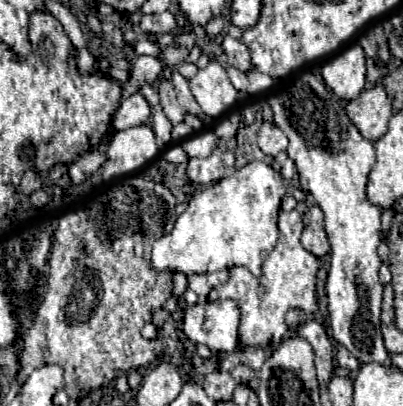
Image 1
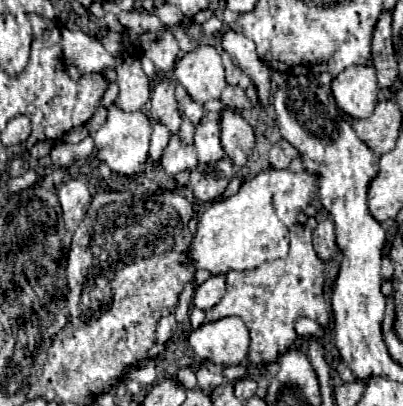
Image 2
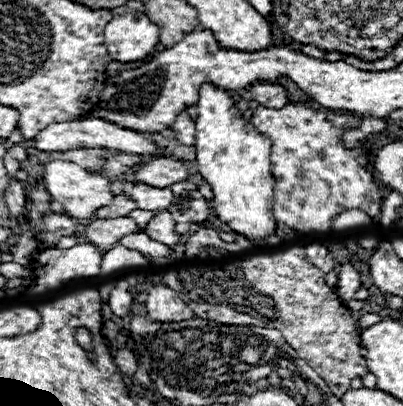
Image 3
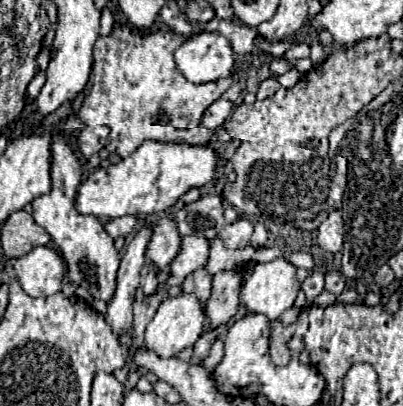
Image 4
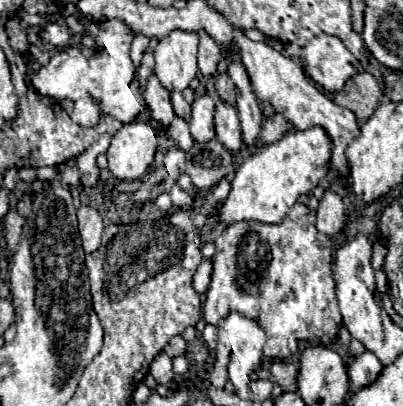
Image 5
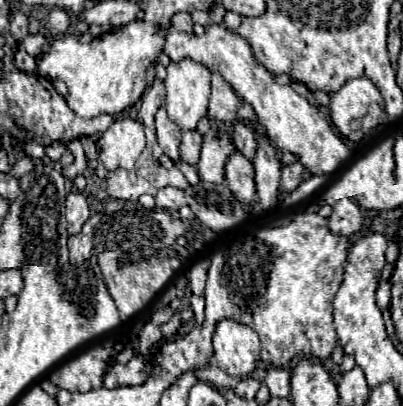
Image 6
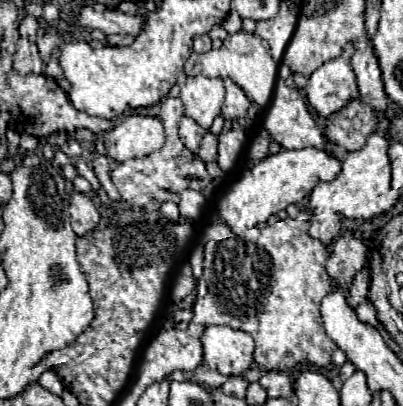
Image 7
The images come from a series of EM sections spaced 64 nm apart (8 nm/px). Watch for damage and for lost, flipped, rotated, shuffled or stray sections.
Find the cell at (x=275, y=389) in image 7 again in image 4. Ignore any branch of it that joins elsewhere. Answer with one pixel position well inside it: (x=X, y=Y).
(x=173, y=17)

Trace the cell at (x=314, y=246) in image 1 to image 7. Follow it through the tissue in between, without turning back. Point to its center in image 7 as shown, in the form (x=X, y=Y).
(x=325, y=228)

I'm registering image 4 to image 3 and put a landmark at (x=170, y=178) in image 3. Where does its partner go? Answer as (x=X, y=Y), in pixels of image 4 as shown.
(x=170, y=239)

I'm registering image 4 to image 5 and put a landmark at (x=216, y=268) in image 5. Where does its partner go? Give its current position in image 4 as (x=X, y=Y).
(x=201, y=119)

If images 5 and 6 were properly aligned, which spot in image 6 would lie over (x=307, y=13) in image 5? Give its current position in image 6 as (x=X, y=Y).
(x=338, y=55)

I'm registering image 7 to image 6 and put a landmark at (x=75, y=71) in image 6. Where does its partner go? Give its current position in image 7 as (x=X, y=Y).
(x=87, y=72)

